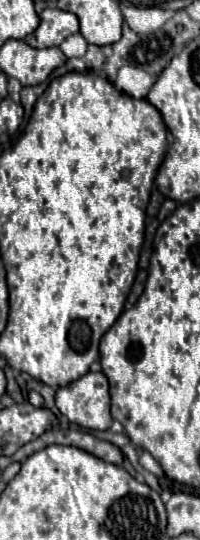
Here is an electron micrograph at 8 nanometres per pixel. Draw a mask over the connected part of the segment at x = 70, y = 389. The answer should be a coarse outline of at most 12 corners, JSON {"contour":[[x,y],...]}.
{"contour":[[87,372],[55,390],[55,404],[69,422],[107,430],[109,382]]}

